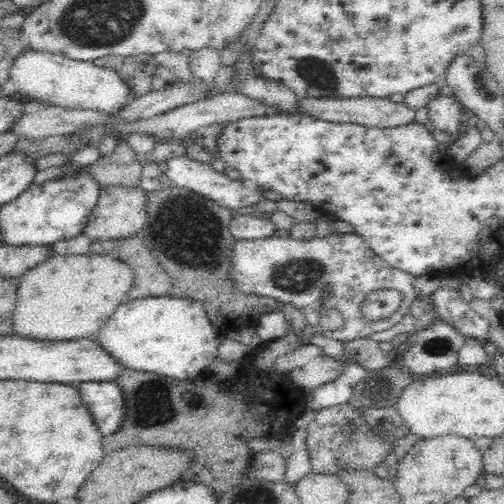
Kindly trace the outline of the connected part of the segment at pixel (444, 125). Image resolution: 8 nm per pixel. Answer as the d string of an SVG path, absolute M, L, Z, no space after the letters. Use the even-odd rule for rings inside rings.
M438 93L426 104L426 114L436 130L444 133L458 134L460 118L464 113L459 101L454 96Z

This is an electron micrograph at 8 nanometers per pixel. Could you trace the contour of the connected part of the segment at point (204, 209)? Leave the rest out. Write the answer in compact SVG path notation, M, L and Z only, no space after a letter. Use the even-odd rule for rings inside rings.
M170 186L167 189L158 189L146 192L146 224L138 233L143 245L157 260L157 263L171 278L169 296L174 298L189 298L201 302L209 323L225 335L228 331L252 327L261 314L279 310L279 300L260 296L258 294L242 294L236 290L227 279L229 260L232 257L234 239L230 236L230 212L226 207L216 204L213 200L196 194L185 188Z

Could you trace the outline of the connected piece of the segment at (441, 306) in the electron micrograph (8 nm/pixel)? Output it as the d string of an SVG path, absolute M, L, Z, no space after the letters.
M440 285L430 296L437 321L451 323L465 337L488 344L488 321L476 314L456 289Z

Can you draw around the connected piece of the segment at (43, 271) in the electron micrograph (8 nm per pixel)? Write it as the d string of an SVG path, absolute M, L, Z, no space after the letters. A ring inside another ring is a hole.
M104 254L53 255L38 266L27 270L20 277L15 290L16 302L11 310L12 335L28 340L56 341L92 336L96 330L100 330L106 324L114 308L125 301L125 294L137 281L133 270L127 264Z

